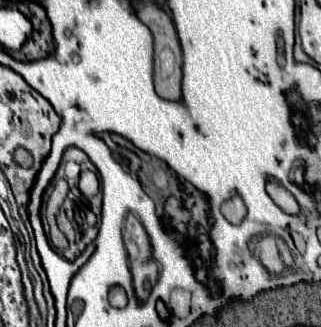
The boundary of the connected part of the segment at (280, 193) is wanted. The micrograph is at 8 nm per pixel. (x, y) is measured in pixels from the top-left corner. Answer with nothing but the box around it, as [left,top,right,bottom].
[268,181,298,213]

